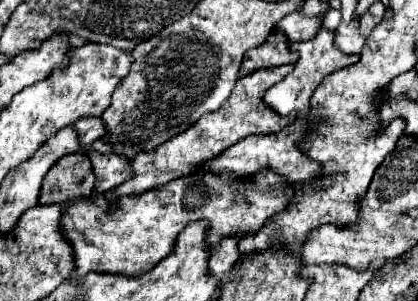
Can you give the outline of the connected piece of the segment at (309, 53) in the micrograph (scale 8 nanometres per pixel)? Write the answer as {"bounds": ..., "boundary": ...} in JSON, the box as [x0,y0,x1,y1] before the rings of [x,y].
{"bounds":[265,30,359,116],"boundary":[[[319,30],[319,34],[307,42],[297,42],[297,44],[291,44],[291,50],[295,50],[299,54],[299,60],[295,64],[295,70],[291,74],[287,74],[287,78],[283,78],[281,82],[277,82],[275,86],[271,86],[267,92],[265,92],[265,102],[275,108],[281,116],[287,116],[291,112],[299,112],[301,116],[309,114],[309,100],[315,92],[315,88],[319,86],[319,82],[327,76],[327,74],[333,74],[335,70],[339,68],[345,68],[345,66],[351,66],[359,60],[357,54],[343,54],[337,46],[335,46],[335,32],[333,30]]]}

